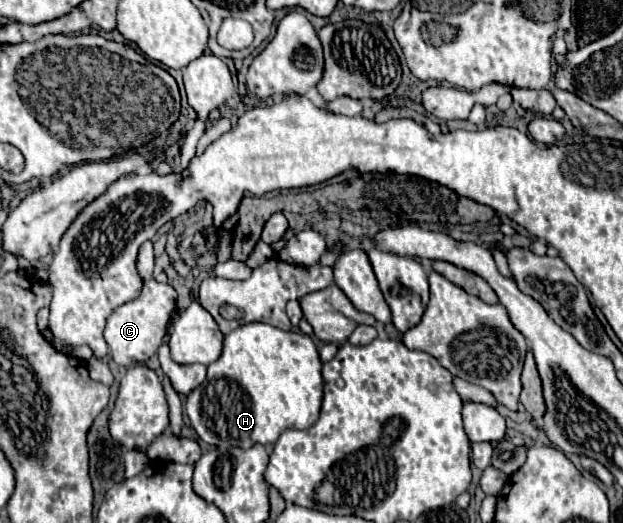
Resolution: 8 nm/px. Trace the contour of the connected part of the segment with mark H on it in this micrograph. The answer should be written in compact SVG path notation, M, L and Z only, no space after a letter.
M247 323L247 325L241 325L237 327L235 331L231 331L229 335L225 335L225 341L223 341L223 353L217 361L213 361L211 365L207 365L207 379L197 387L193 389L189 395L187 395L187 405L185 405L185 411L191 419L191 427L195 429L195 433L209 445L219 445L219 443L225 443L225 447L243 447L243 449L249 449L257 443L261 445L267 445L267 443L275 443L277 437L285 431L285 429L307 429L315 423L315 419L319 417L319 409L321 409L321 399L323 399L323 379L321 379L321 359L319 359L319 353L317 353L317 347L315 343L311 341L311 337L303 335L303 333L293 333L293 331L281 331L273 325L267 325L267 323Z

